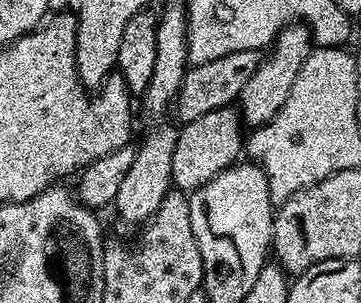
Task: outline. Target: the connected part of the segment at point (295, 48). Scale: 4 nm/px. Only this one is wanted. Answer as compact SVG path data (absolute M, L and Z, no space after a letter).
M290 24L282 27L280 34L273 39L271 49L258 61L257 71L251 80L247 80L239 99L244 121L250 127L264 126L277 115L279 108L283 108L283 100L287 100L287 92L291 92L291 84L295 84L295 76L299 76L303 64L307 64L307 56L313 49L315 39L308 25Z

